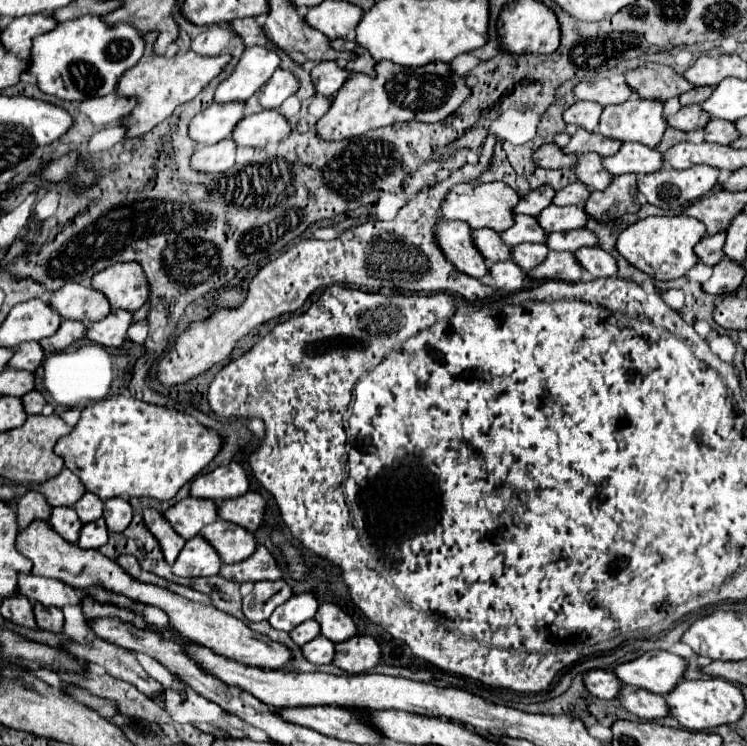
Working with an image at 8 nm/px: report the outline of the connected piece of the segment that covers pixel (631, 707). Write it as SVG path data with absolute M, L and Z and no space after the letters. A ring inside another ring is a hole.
M623 685L617 699L621 701L623 709L627 709L629 713L637 715L643 721L653 721L657 717L667 715L667 705L661 695L649 693L645 689L637 689L633 685Z

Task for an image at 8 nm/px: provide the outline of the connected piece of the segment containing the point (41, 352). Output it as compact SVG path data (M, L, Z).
M25 341L17 347L15 351L15 357L9 361L11 367L17 367L17 369L27 369L27 371L35 371L43 359L45 359L45 349L37 343L37 341Z

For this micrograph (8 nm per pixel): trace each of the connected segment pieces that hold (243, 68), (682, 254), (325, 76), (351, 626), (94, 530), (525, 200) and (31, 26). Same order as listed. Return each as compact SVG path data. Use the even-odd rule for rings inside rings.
M249 47L243 51L233 73L215 89L215 103L247 101L279 67L279 57L267 47Z
M667 215L667 217L647 217L629 225L617 239L617 251L637 269L647 271L657 281L671 281L675 277L685 277L699 259L693 247L705 237L705 225L687 215Z
M323 61L323 63L317 63L313 69L311 69L311 81L315 85L315 91L327 99L333 97L333 93L337 93L337 89L345 83L345 79L349 77L351 73L337 67L335 61Z
M323 603L319 607L315 619L321 625L321 635L335 641L335 643L347 641L357 633L355 621L335 603Z
M97 519L97 521L83 525L77 545L83 549L99 549L101 545L105 545L107 535L109 535L109 531L105 525L105 519Z
M541 185L533 191L529 191L529 195L521 197L521 201L517 203L517 207L513 211L543 211L545 207L549 207L553 203L555 197L555 189L551 185Z
M41 15L41 17L17 17L17 21L11 21L3 31L1 31L1 45L17 55L19 59L27 59L29 57L29 49L31 49L31 41L37 35L43 35L47 31L51 31L57 23L53 21L53 17Z

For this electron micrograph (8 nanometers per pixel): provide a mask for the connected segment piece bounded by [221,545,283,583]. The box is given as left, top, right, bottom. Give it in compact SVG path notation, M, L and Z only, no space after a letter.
M259 545L249 559L233 565L223 565L221 575L237 583L243 581L257 583L257 581L277 581L283 577L283 571L277 559L271 555L271 551L265 545Z

